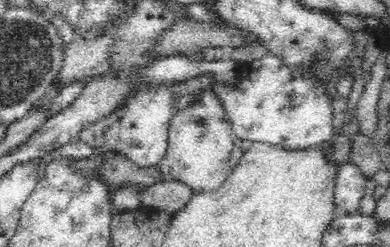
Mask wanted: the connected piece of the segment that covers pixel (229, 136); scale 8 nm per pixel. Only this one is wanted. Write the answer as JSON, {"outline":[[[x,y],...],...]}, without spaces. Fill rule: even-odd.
{"outline":[[[211,87],[206,89],[199,100],[187,106],[171,122],[168,133],[168,152],[161,161],[161,171],[165,180],[178,179],[190,185],[195,193],[221,187],[231,175],[231,151],[237,138],[234,126],[219,98]]]}

